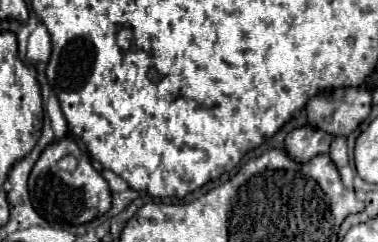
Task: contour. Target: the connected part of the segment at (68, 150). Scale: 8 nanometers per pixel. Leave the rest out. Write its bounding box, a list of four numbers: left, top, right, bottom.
[29,138,111,226]

